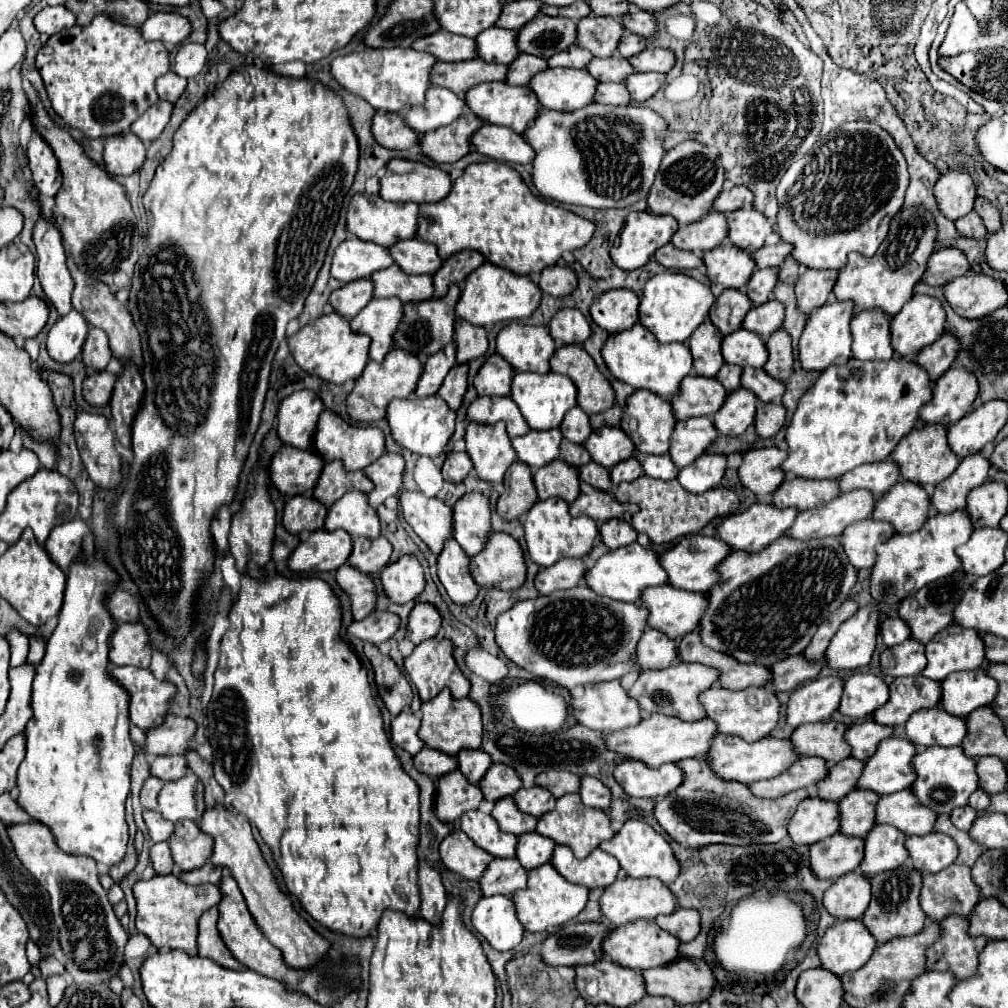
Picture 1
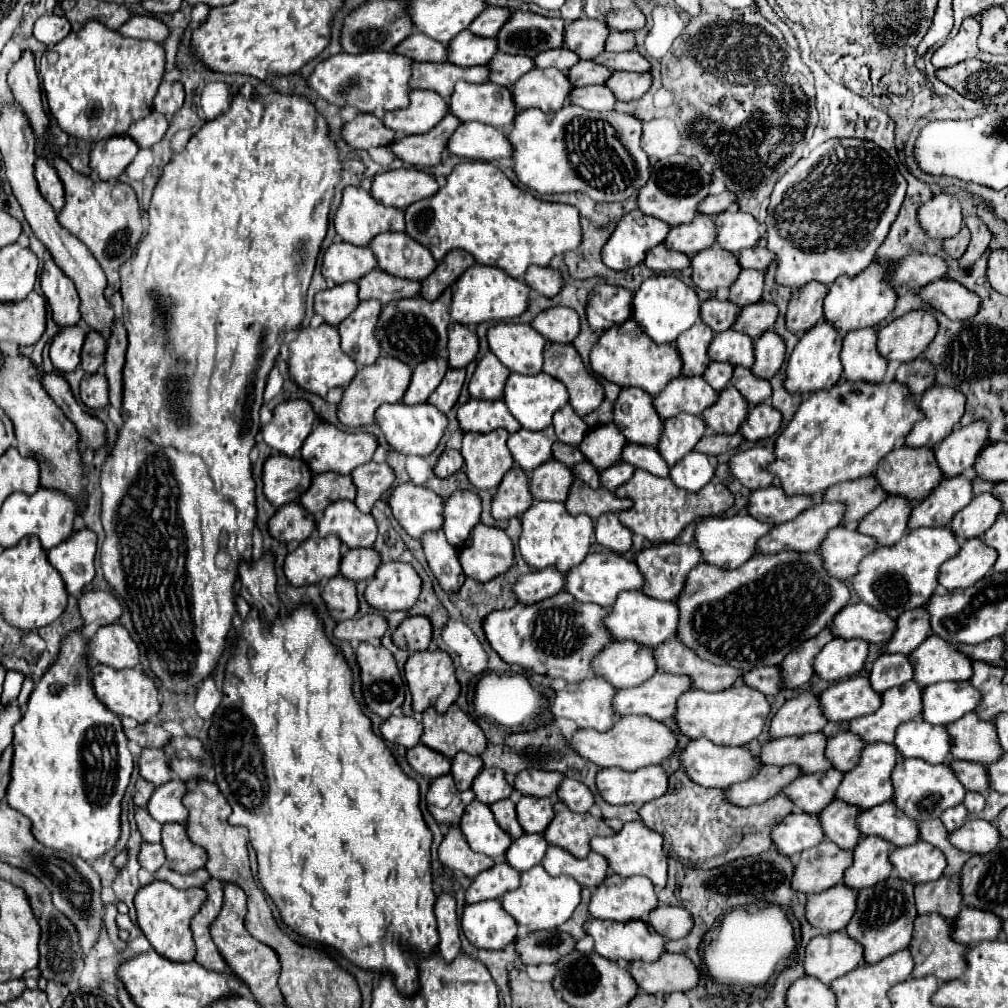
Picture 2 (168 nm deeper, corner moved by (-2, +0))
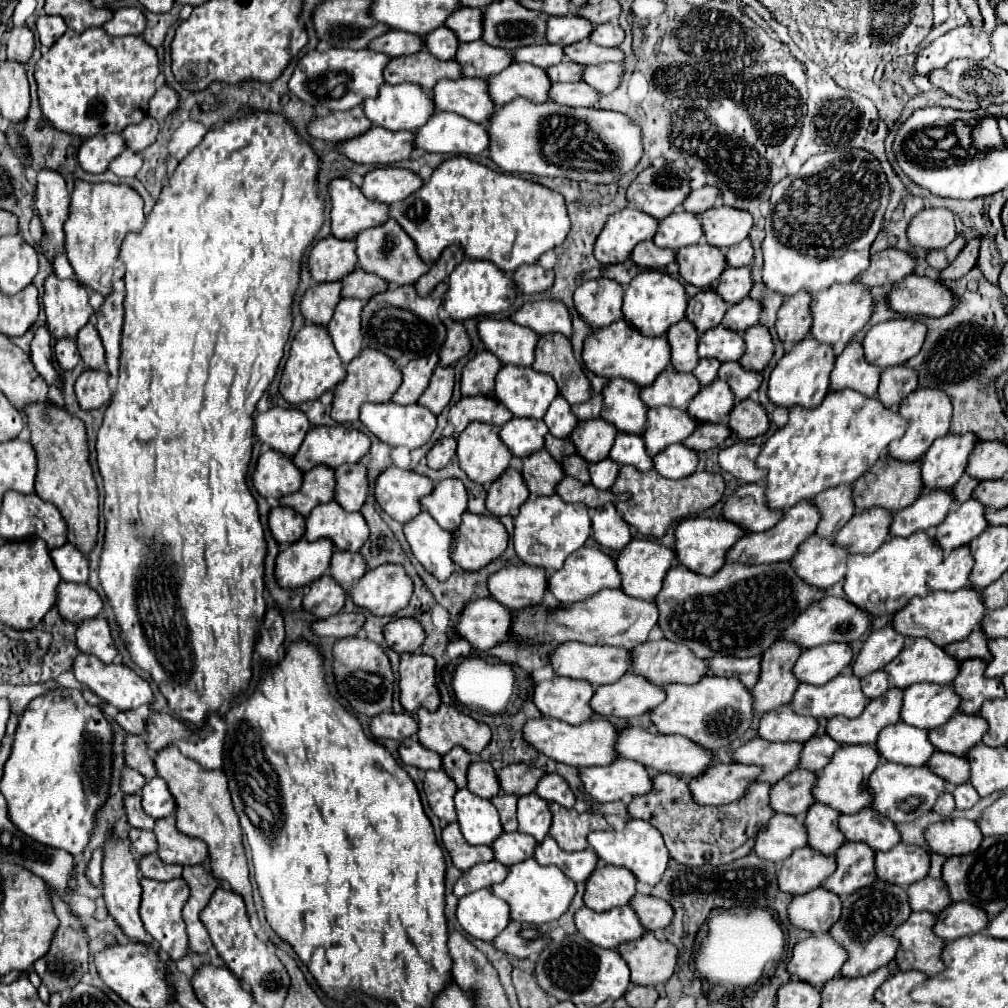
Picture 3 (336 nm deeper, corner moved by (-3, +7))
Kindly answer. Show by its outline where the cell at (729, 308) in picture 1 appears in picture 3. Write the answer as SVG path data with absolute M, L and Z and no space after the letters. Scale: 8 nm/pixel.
M706 290L688 300L686 320L698 328L698 334L702 334L722 322L726 308L726 302L714 290Z

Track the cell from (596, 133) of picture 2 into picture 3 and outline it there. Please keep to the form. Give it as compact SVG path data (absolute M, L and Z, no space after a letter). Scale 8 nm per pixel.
M512 100L498 108L488 120L490 160L508 174L562 176L570 180L586 180L592 184L616 182L624 172L632 170L642 158L640 128L628 116L600 108L568 108L554 102L530 104L528 100Z

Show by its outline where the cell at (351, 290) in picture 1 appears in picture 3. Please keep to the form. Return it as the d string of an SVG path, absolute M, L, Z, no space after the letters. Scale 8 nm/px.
M324 282L310 286L300 298L300 312L304 320L326 326L330 322L330 316L334 314L334 304L340 300L340 290L340 282Z

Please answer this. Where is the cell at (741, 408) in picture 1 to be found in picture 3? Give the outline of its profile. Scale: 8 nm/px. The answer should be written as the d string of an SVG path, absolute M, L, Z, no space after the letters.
M714 380L692 398L688 404L688 414L700 422L720 422L728 416L732 406L734 394L730 392L730 386L722 384L722 380Z

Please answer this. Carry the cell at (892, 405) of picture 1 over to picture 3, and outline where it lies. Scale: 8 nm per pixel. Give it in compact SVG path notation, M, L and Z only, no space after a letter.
M842 390L842 392L830 392L826 400L818 408L792 408L788 424L784 428L778 428L762 446L756 466L764 468L768 472L766 476L766 504L770 510L788 510L790 506L812 500L816 494L820 494L826 488L852 484L858 476L862 476L888 448L892 440L898 440L904 436L906 420L898 416L896 412L886 412L882 404L874 398L862 398L854 390Z

